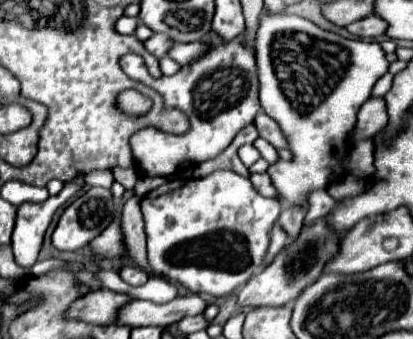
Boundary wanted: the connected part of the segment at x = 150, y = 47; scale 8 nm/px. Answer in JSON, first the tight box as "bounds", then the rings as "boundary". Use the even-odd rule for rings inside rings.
{"bounds":[144,33,172,59],"boundary":[[[154,33],[148,41],[144,41],[146,51],[152,53],[154,57],[158,57],[158,59],[166,55],[166,51],[170,49],[170,45],[172,45],[172,41],[166,35],[158,35],[158,33]]]}

